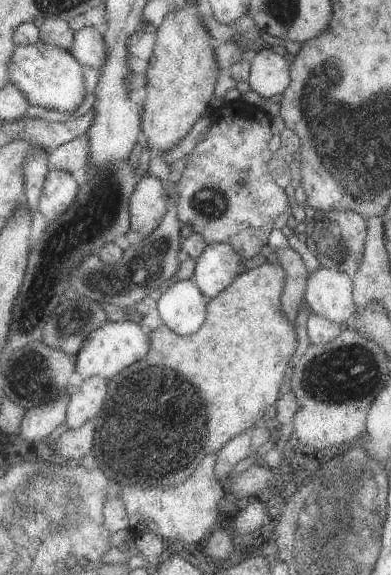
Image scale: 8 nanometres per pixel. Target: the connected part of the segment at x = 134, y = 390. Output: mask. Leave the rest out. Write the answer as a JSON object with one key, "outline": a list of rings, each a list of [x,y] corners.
{"outline":[[[262,264],[256,266],[252,270],[246,270],[244,274],[236,276],[218,296],[208,300],[206,306],[206,318],[204,324],[200,324],[200,328],[190,334],[190,336],[178,336],[176,332],[168,330],[166,326],[160,326],[156,330],[152,330],[148,334],[148,352],[144,358],[140,358],[138,362],[130,364],[128,368],[124,368],[122,372],[118,372],[116,376],[112,376],[110,380],[106,380],[108,388],[106,388],[106,408],[100,408],[96,420],[92,420],[92,428],[96,428],[96,444],[92,444],[92,460],[96,460],[96,464],[92,464],[92,468],[100,468],[100,472],[104,472],[104,476],[108,476],[108,480],[112,480],[112,484],[122,484],[122,486],[138,486],[138,488],[172,488],[182,484],[198,466],[198,462],[206,456],[206,454],[216,454],[216,450],[220,450],[224,444],[228,444],[228,440],[232,440],[238,434],[248,432],[254,424],[260,422],[262,414],[270,408],[270,404],[274,400],[278,400],[278,388],[282,384],[282,376],[288,368],[288,360],[294,354],[296,348],[296,334],[290,322],[286,322],[284,314],[280,312],[280,292],[284,288],[284,270],[280,266],[274,264]]]}

